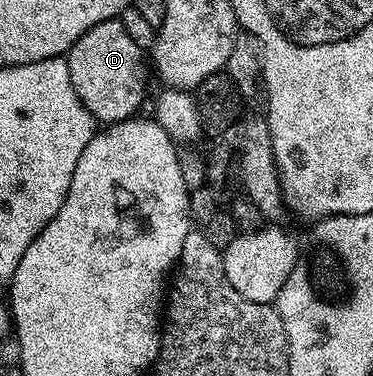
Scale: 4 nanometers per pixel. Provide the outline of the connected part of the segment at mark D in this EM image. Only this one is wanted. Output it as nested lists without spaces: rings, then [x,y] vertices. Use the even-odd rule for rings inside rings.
[[[120,18],[108,19],[83,33],[67,52],[71,85],[83,105],[98,121],[131,119],[145,99],[145,82],[151,79],[146,48],[135,45]]]

